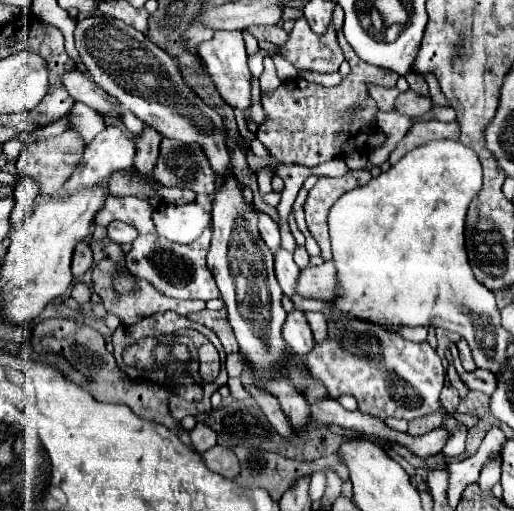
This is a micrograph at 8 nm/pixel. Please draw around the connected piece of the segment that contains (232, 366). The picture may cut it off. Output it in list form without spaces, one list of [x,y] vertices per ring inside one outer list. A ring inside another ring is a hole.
[[[240,352],[228,354],[226,370],[228,370],[228,376],[240,376],[240,372],[242,372],[242,356],[240,356]]]

